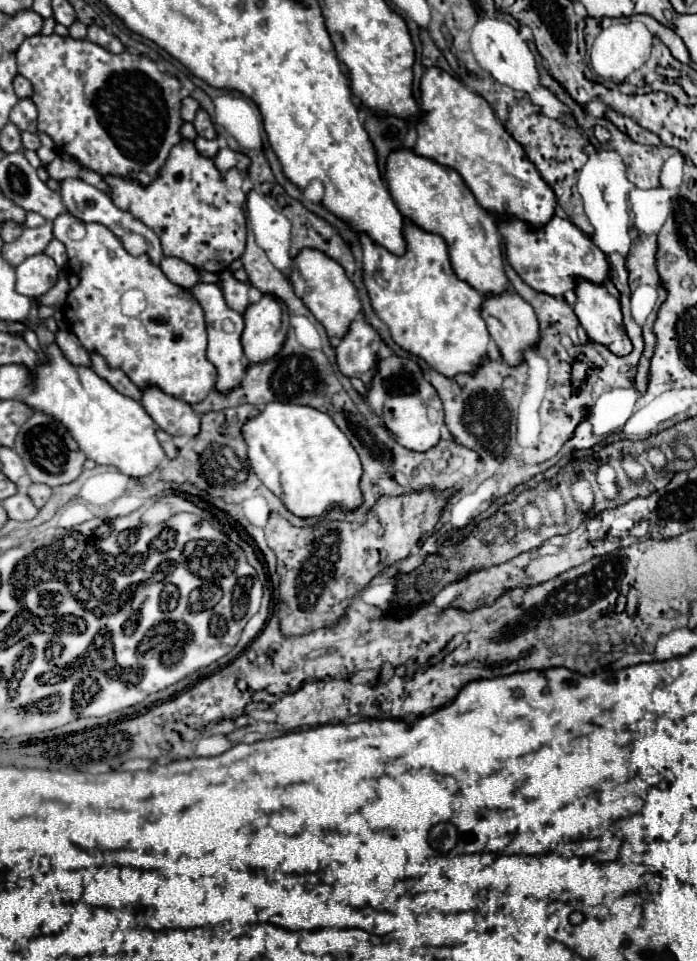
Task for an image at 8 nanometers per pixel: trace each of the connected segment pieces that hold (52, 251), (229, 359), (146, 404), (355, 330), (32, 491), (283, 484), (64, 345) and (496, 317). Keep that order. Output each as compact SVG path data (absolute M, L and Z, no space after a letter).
M52 239L50 245L44 249L44 253L46 253L48 257L52 257L60 269L62 269L62 267L66 265L66 261L68 261L68 257L66 257L66 249L64 249L64 245L62 245L58 239Z
M198 283L196 287L192 287L190 291L194 291L194 295L198 295L198 301L204 307L206 313L206 323L208 323L208 359L216 365L218 369L218 379L216 379L216 391L222 395L228 395L232 389L236 389L244 375L246 375L246 357L240 345L240 335L244 331L244 319L240 313L232 311L222 295L222 289L218 285L212 283Z
M158 387L144 389L140 403L162 431L188 437L200 433L200 415L194 413L188 403L162 393Z
M354 321L336 347L340 373L348 379L358 377L366 387L370 387L378 369L378 347L380 339L376 337L376 331L366 321Z
M34 483L34 485L30 485L30 487L28 487L28 495L30 495L30 499L34 501L34 505L36 505L36 507L44 507L44 505L46 505L46 501L50 499L50 495L52 495L52 489L50 489L48 485Z
M274 401L268 403L258 417L246 423L242 435L248 445L248 459L254 473L276 497L280 497L280 501L292 515L300 519L318 519L324 517L334 507L340 507L344 511L356 511L364 503L360 491L362 479L360 457L352 443L346 439L346 435L336 427L336 423L326 413L314 411L312 407Z
M60 329L60 331L56 333L56 343L58 343L58 347L62 349L64 357L66 357L72 365L76 365L76 367L90 367L90 353L78 343L78 339L76 339L76 335L74 335L72 331Z
M506 291L500 297L484 297L482 317L488 325L490 337L496 341L496 345L502 353L502 359L510 367L516 367L516 365L524 363L524 351L534 347L536 341L540 341L540 323L538 323L538 317L536 317L534 309L514 291Z

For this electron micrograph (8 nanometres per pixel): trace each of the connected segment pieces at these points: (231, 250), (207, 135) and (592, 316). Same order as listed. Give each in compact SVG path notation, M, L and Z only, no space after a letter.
M182 139L162 167L158 179L150 187L140 187L136 181L106 177L112 187L112 201L118 209L132 213L148 225L162 241L164 255L178 257L200 273L224 273L238 259L246 245L246 217L240 171L218 171L214 161L202 157L192 141Z
M198 109L198 115L196 115L196 119L194 119L194 127L196 127L198 135L204 137L204 139L214 139L214 137L216 137L214 123L212 123L210 115L208 115L204 109Z
M578 279L576 297L578 297L578 303L576 303L574 311L576 311L580 325L584 327L586 335L590 337L590 341L604 345L616 357L630 355L632 353L632 341L630 341L626 327L622 323L622 309L620 309L620 303L608 293L608 289L604 285L598 287L594 283L586 283L584 279Z

